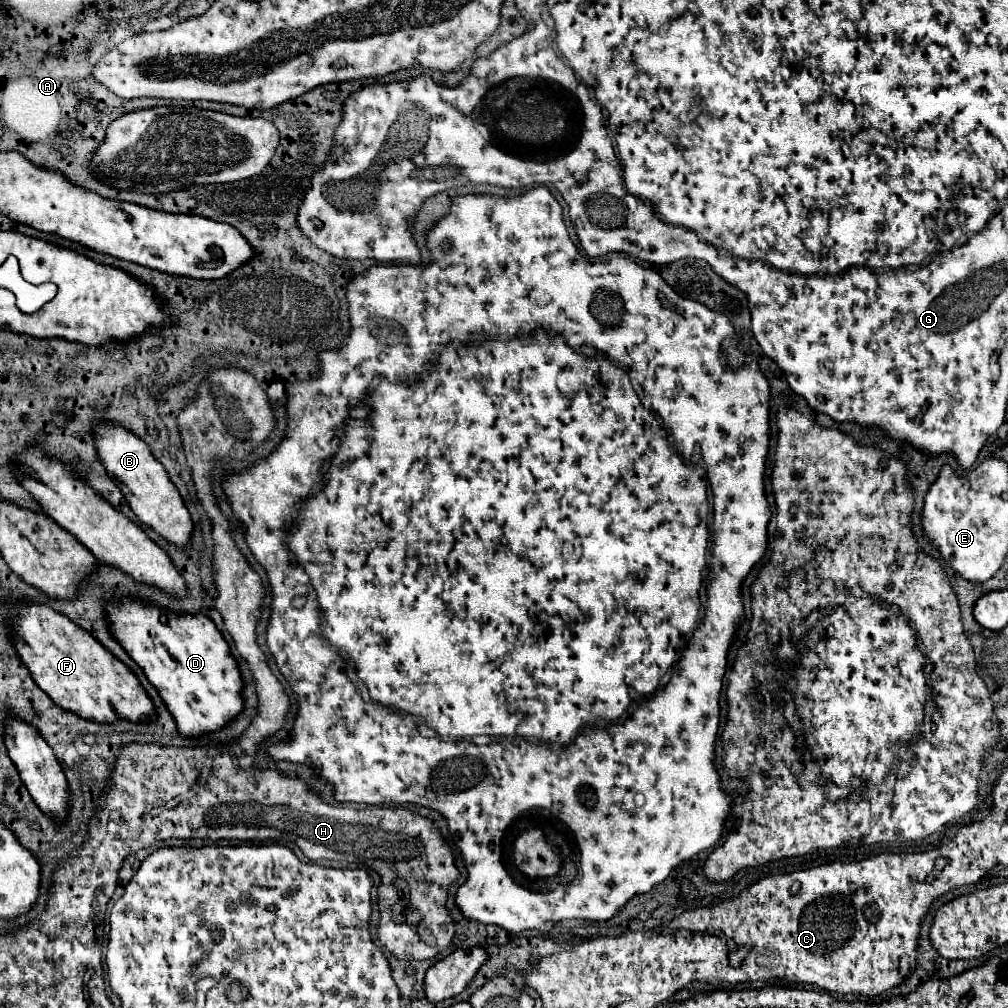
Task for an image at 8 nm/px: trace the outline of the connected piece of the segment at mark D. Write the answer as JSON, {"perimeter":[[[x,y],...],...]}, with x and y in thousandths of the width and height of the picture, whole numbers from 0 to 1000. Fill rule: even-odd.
{"perimeter":[[[121,594],[113,602],[107,602],[107,614],[115,634],[125,644],[125,648],[143,664],[151,680],[155,680],[159,691],[163,693],[167,705],[177,717],[177,727],[185,733],[198,731],[202,727],[212,727],[226,721],[242,705],[242,676],[236,658],[228,650],[228,642],[220,628],[214,624],[204,610],[171,610],[157,602],[151,602],[137,594]]]}

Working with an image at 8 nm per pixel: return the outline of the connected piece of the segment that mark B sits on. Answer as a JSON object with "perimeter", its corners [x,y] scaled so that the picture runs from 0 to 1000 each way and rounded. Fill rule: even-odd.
{"perimeter":[[[97,420],[93,422],[93,430],[95,430],[97,453],[103,459],[107,471],[113,473],[115,481],[121,485],[135,513],[147,523],[151,523],[163,537],[171,539],[177,545],[185,545],[192,529],[190,513],[175,481],[167,475],[167,469],[163,467],[163,463],[153,455],[147,441],[115,420]]]}

